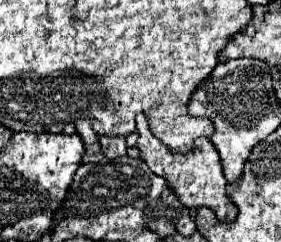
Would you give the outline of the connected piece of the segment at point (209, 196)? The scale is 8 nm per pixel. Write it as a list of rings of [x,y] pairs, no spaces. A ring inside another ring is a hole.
[[[145,114],[137,116],[137,132],[139,132],[139,142],[137,148],[141,150],[141,160],[151,168],[153,174],[163,176],[169,180],[169,186],[173,188],[173,192],[179,196],[181,204],[187,208],[199,208],[199,206],[207,206],[211,208],[217,218],[221,222],[233,222],[237,218],[237,208],[231,202],[231,198],[227,196],[227,180],[223,176],[223,166],[217,154],[217,148],[213,146],[213,142],[209,138],[201,140],[195,150],[187,152],[187,154],[179,154],[179,152],[170,152],[161,140],[155,138],[155,134],[149,128],[149,120]]]

